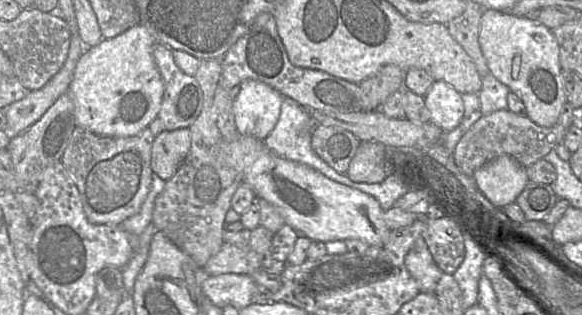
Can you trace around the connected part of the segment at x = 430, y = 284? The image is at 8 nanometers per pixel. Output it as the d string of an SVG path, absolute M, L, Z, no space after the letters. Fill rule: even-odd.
M419 236L405 256L405 266L417 282L420 292L434 294L444 273L435 263L423 238Z

